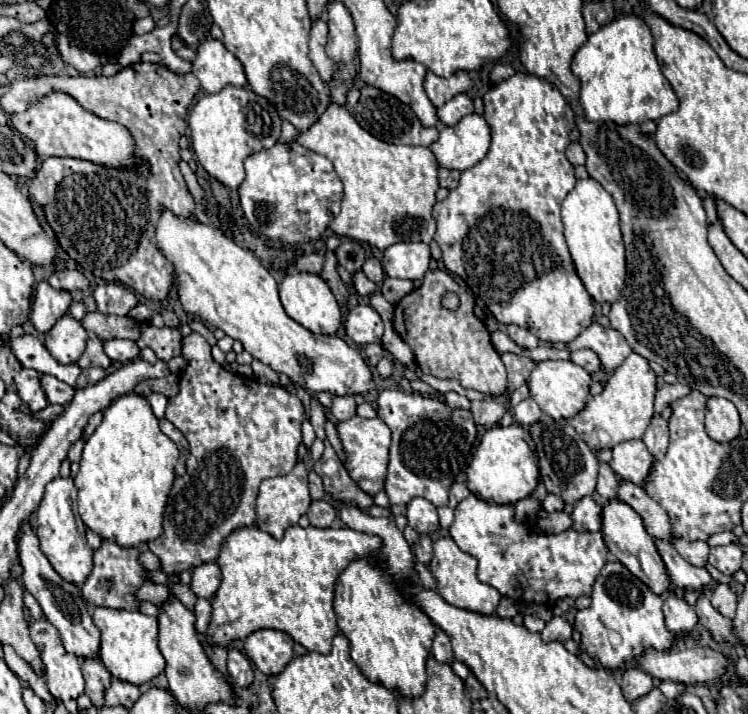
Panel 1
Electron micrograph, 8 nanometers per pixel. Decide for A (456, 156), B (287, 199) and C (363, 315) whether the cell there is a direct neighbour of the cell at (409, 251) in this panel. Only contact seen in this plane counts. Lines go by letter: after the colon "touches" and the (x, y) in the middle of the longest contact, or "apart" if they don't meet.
A: apart
B: apart
C: apart

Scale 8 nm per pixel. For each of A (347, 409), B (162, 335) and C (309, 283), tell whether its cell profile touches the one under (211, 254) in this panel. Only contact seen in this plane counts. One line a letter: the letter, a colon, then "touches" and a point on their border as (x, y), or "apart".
A: touches (342, 395)
B: apart
C: touches (295, 319)

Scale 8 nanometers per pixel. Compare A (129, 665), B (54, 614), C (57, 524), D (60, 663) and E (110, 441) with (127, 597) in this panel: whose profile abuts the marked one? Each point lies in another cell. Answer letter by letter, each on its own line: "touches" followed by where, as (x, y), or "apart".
A: touches (117, 608)
B: touches (82, 595)
C: touches (91, 569)
D: apart
E: touches (119, 545)

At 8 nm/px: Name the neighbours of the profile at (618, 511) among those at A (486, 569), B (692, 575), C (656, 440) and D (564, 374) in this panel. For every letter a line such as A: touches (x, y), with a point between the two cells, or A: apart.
A: touches (606, 545)
B: touches (662, 562)
C: apart
D: apart

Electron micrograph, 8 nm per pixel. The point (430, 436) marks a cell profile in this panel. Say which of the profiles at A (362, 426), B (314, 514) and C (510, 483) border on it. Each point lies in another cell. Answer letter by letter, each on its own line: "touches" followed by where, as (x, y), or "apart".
A: touches (388, 449)
B: apart
C: touches (472, 454)

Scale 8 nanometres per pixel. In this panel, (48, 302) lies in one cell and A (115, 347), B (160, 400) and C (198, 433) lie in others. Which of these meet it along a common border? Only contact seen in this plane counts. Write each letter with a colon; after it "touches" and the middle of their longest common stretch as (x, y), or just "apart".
A: apart
B: apart
C: apart

